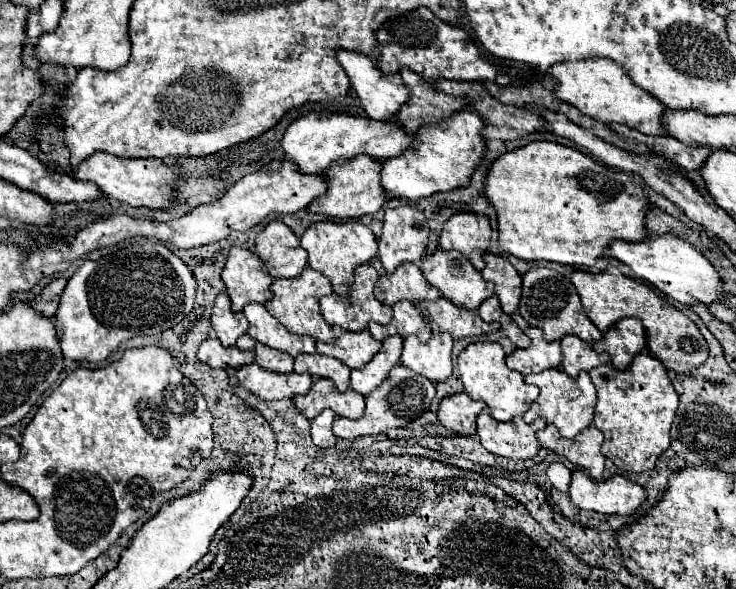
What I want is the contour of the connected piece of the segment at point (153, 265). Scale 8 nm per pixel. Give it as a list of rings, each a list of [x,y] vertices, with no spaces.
[[[134,238],[126,242],[118,252],[102,256],[100,260],[84,260],[80,270],[68,280],[60,298],[58,312],[54,316],[58,326],[58,340],[68,360],[100,362],[106,360],[124,340],[142,334],[162,334],[182,322],[194,308],[196,280],[192,280],[190,268],[156,238]]]

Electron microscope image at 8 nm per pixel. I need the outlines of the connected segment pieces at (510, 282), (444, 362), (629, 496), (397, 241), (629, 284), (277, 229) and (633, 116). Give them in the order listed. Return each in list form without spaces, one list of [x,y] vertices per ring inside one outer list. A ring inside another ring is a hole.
[[[484,254],[484,260],[486,260],[486,268],[482,270],[482,276],[496,284],[496,296],[500,298],[502,310],[506,314],[514,314],[520,302],[522,276],[504,256]]]
[[[446,332],[432,334],[428,342],[420,342],[414,336],[404,338],[404,352],[402,352],[402,364],[424,378],[436,382],[442,382],[450,378],[452,374],[452,336]]]
[[[582,470],[572,472],[568,494],[572,502],[582,510],[622,516],[634,514],[636,508],[646,500],[644,488],[620,474],[604,482],[596,482],[588,478]]]
[[[412,206],[386,210],[384,228],[378,240],[378,258],[390,274],[402,262],[418,262],[428,246],[428,222],[424,214]]]
[[[576,270],[572,274],[572,284],[582,300],[582,308],[586,316],[598,326],[600,332],[606,332],[614,322],[622,318],[638,318],[644,324],[648,348],[654,358],[658,358],[668,370],[674,372],[692,372],[696,366],[700,366],[708,358],[708,346],[696,324],[676,310],[672,304],[668,304],[664,298],[660,298],[648,284],[628,278],[628,276],[612,276],[608,272],[592,274]]]
[[[280,220],[268,222],[256,236],[254,252],[274,278],[296,278],[306,268],[306,250],[300,246],[294,232]]]
[[[598,58],[598,60],[580,60],[580,62],[560,62],[560,64],[554,64],[550,68],[550,74],[558,80],[558,88],[554,90],[554,94],[558,98],[562,98],[564,102],[576,106],[582,114],[586,114],[586,116],[590,116],[590,118],[594,118],[602,124],[626,124],[626,126],[630,126],[630,128],[634,128],[642,134],[648,134],[648,136],[666,134],[664,132],[664,122],[662,122],[662,116],[666,114],[666,106],[658,98],[650,96],[644,88],[636,86],[630,80],[630,76],[626,74],[624,66],[616,64],[614,60],[604,60],[604,58],[600,60]]]

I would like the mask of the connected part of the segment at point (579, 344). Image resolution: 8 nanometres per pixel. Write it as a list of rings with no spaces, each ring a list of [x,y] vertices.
[[[564,336],[560,340],[560,344],[562,344],[562,356],[564,356],[562,368],[572,378],[576,378],[582,370],[590,372],[592,368],[610,362],[610,356],[606,352],[602,352],[602,354],[594,352],[590,344],[578,340],[576,336]]]

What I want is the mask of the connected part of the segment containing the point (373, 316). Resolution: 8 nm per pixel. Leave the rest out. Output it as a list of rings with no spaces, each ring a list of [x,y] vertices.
[[[362,264],[354,270],[354,284],[348,290],[348,296],[338,296],[338,294],[330,294],[320,298],[320,308],[322,308],[322,316],[328,324],[332,326],[342,326],[344,330],[352,330],[352,332],[360,332],[364,328],[368,328],[368,322],[374,320],[378,324],[388,324],[392,318],[392,308],[384,306],[382,302],[378,302],[374,298],[374,284],[378,280],[376,270],[370,264]]]

